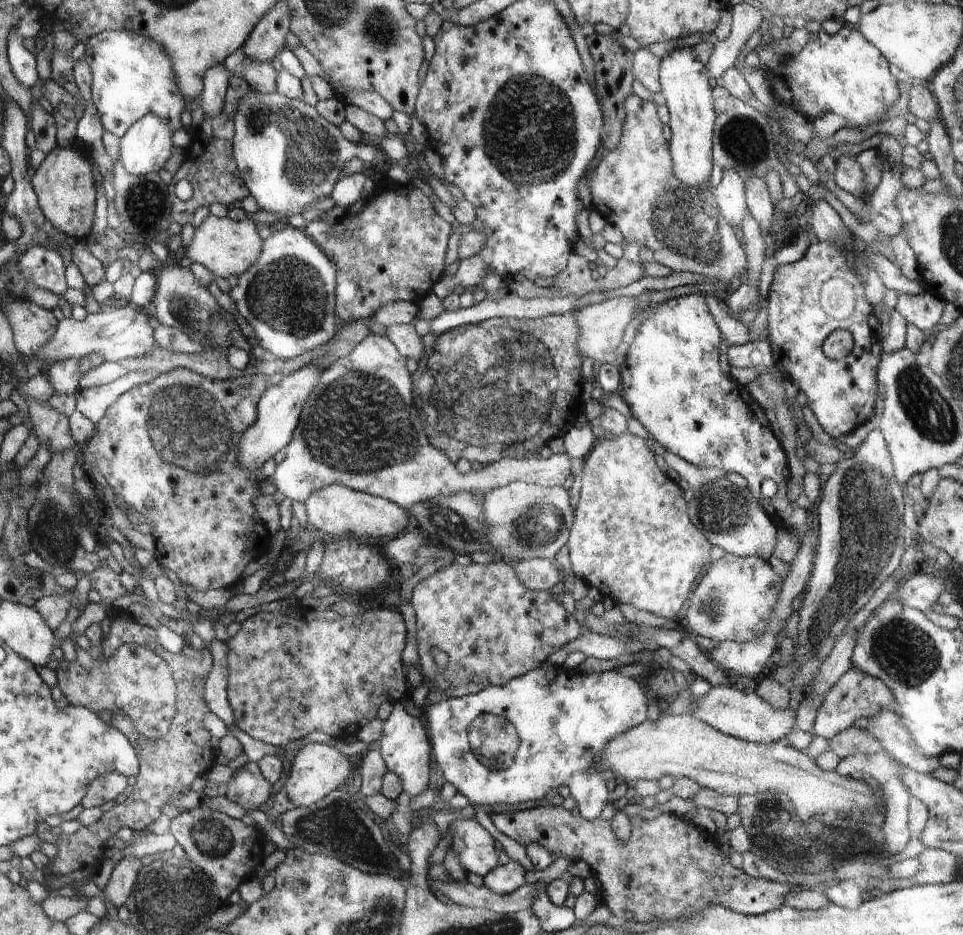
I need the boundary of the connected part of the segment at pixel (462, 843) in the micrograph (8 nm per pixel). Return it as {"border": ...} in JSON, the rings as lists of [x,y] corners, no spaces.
{"border":[[[472,813],[450,824],[451,850],[456,852],[464,871],[486,877],[498,867],[498,845]]]}

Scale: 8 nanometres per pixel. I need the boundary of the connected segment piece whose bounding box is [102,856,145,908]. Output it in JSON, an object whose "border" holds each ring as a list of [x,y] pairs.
{"border":[[[124,856],[122,860],[116,862],[110,880],[108,880],[106,888],[102,890],[105,898],[109,899],[114,907],[125,906],[126,900],[130,898],[130,892],[136,884],[138,872],[144,866],[144,861],[136,856]]]}

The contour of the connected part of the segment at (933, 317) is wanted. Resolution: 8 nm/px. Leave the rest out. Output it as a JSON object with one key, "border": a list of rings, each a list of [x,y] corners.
{"border":[[[926,290],[918,295],[898,293],[898,303],[893,310],[899,311],[907,324],[914,324],[928,336],[934,328],[939,328],[943,308],[944,302]]]}

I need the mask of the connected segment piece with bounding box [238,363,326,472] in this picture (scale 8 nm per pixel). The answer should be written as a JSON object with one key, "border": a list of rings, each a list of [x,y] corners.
{"border":[[[309,363],[296,372],[284,375],[278,386],[270,386],[257,408],[257,423],[253,427],[246,428],[246,431],[242,432],[242,439],[238,442],[240,466],[254,472],[279,451],[287,449],[292,442],[293,433],[301,423],[302,408],[305,408],[310,392],[314,391],[314,386],[320,382],[320,376],[325,370]]]}

